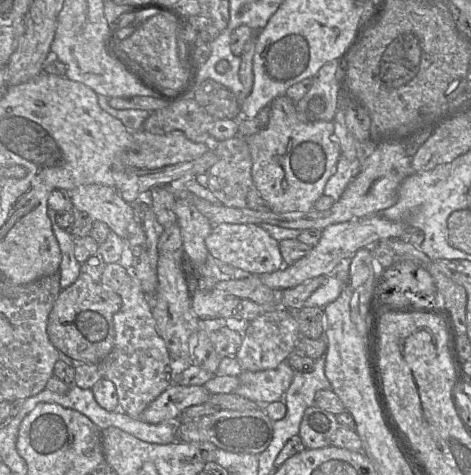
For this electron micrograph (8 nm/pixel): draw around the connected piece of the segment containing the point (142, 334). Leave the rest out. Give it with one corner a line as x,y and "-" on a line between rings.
132,270
117,291
122,299
120,310
114,315
115,340
109,355
100,363
102,377
113,382
118,395
119,410
131,418
140,418
147,406
161,393
173,385
172,361
165,341
159,335
153,317
153,303
141,288
140,282

